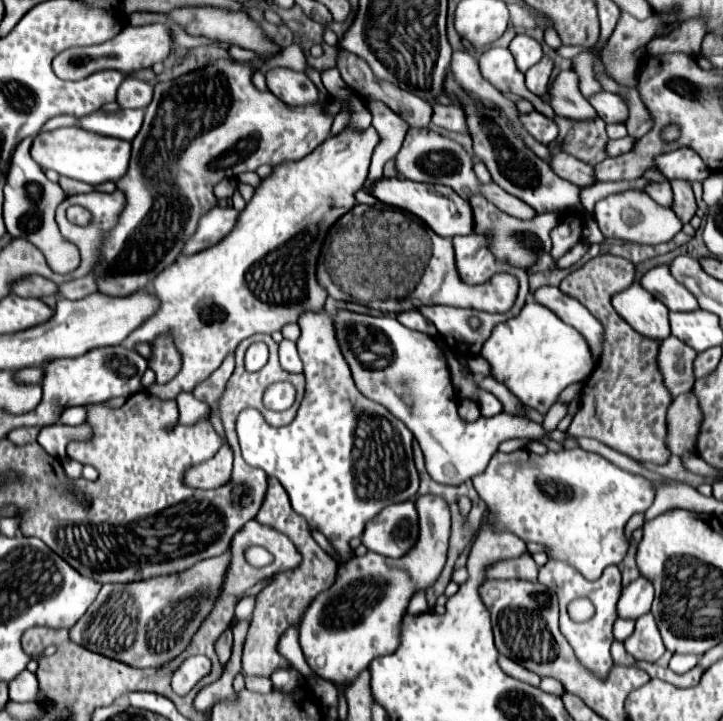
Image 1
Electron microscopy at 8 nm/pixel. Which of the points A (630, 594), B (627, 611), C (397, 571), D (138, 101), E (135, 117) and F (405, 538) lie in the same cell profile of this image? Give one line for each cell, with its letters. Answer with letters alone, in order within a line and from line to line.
A B
C
D
E
F

